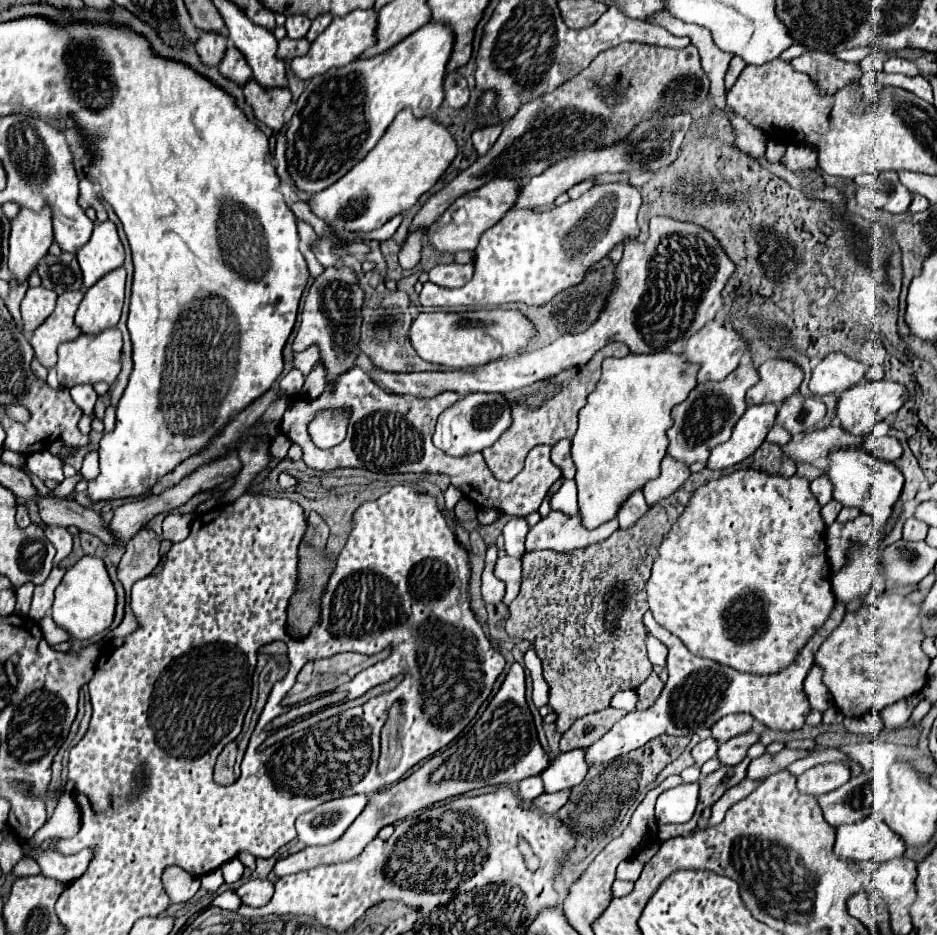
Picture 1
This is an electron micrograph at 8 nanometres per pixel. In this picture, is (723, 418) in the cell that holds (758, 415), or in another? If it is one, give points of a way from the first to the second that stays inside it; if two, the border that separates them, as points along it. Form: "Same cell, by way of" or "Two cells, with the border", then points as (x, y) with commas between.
Two cells, with the border (705, 462), (707, 462), (714, 447), (717, 447), (720, 443), (725, 443), (731, 437), (734, 425), (746, 412), (747, 406)

